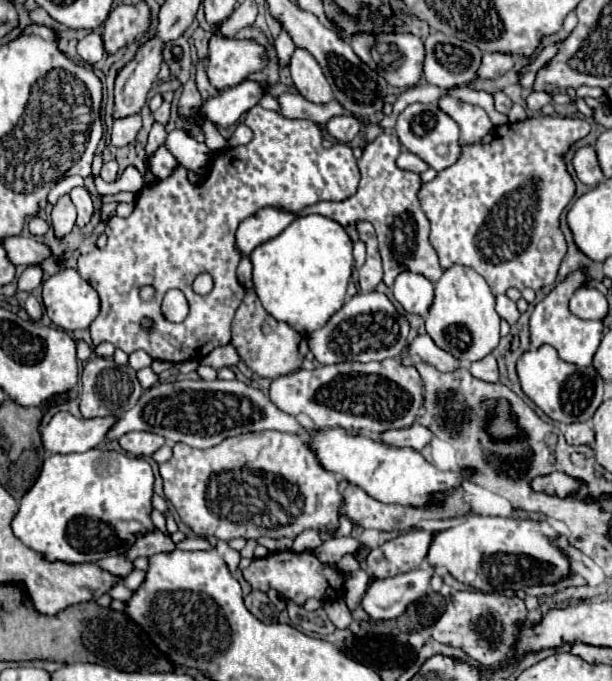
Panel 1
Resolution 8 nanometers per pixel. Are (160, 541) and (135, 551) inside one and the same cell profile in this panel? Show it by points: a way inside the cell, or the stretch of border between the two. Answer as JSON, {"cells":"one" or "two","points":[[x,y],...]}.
{"cells":"one","points":[[146,541]]}

